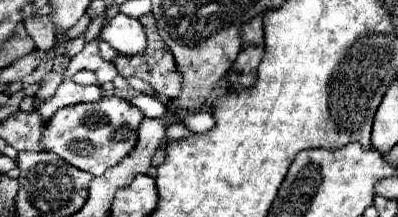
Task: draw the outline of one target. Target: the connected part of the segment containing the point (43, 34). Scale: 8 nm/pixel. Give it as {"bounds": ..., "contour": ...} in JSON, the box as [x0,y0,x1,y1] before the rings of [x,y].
{"bounds":[25,16,55,51],"contour":[[[49,16],[27,18],[25,20],[25,28],[27,28],[27,33],[34,40],[38,49],[46,51],[53,48],[55,40],[54,26],[51,26],[51,18]]]}

